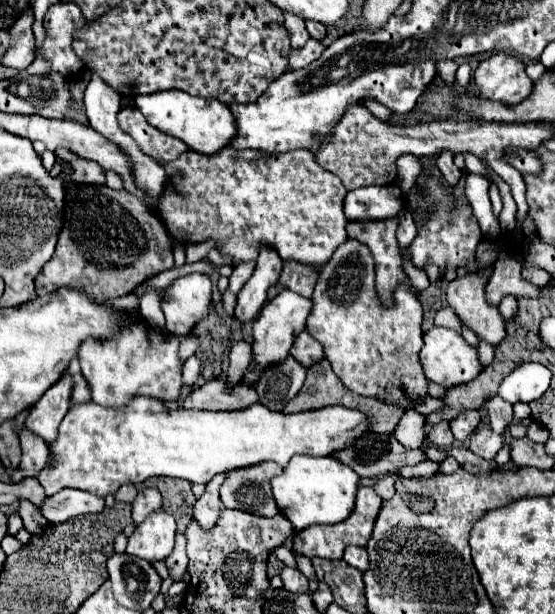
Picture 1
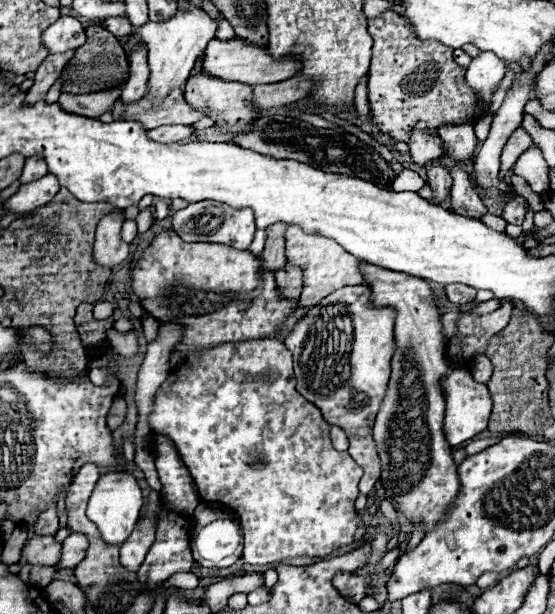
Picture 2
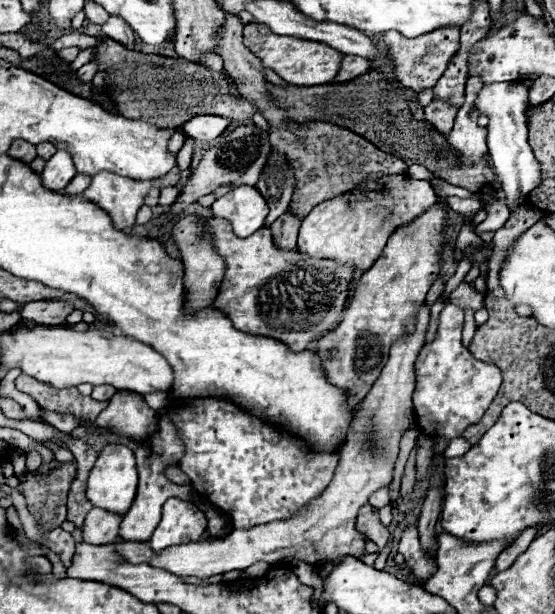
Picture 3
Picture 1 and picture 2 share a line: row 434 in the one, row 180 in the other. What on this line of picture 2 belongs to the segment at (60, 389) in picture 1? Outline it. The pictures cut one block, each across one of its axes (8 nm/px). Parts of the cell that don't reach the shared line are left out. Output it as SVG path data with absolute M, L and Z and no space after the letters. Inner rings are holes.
M46 174L38 182L22 184L20 190L4 202L4 210L10 214L26 214L26 212L38 210L50 204L58 190L60 190L58 180L52 174Z

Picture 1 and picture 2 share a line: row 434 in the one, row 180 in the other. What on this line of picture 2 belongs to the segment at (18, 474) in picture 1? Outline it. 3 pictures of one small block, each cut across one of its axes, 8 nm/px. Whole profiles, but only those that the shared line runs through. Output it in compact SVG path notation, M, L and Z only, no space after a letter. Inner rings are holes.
M34 156L34 158L28 158L26 164L24 164L24 170L22 170L22 176L20 176L20 182L22 184L28 184L28 182L34 182L38 178L42 178L46 174L46 162L42 162L42 158Z

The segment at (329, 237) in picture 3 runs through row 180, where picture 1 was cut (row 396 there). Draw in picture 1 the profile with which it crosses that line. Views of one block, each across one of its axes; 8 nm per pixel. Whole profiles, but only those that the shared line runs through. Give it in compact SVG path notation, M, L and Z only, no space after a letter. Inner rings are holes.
M346 240L336 248L332 258L322 266L314 296L312 312L306 322L306 332L316 338L324 348L324 358L330 362L334 374L344 382L344 386L360 396L374 396L390 404L416 408L420 400L428 396L428 382L418 362L418 352L422 348L422 304L406 288L396 290L396 306L382 308L374 290L374 260L370 250L358 240Z

